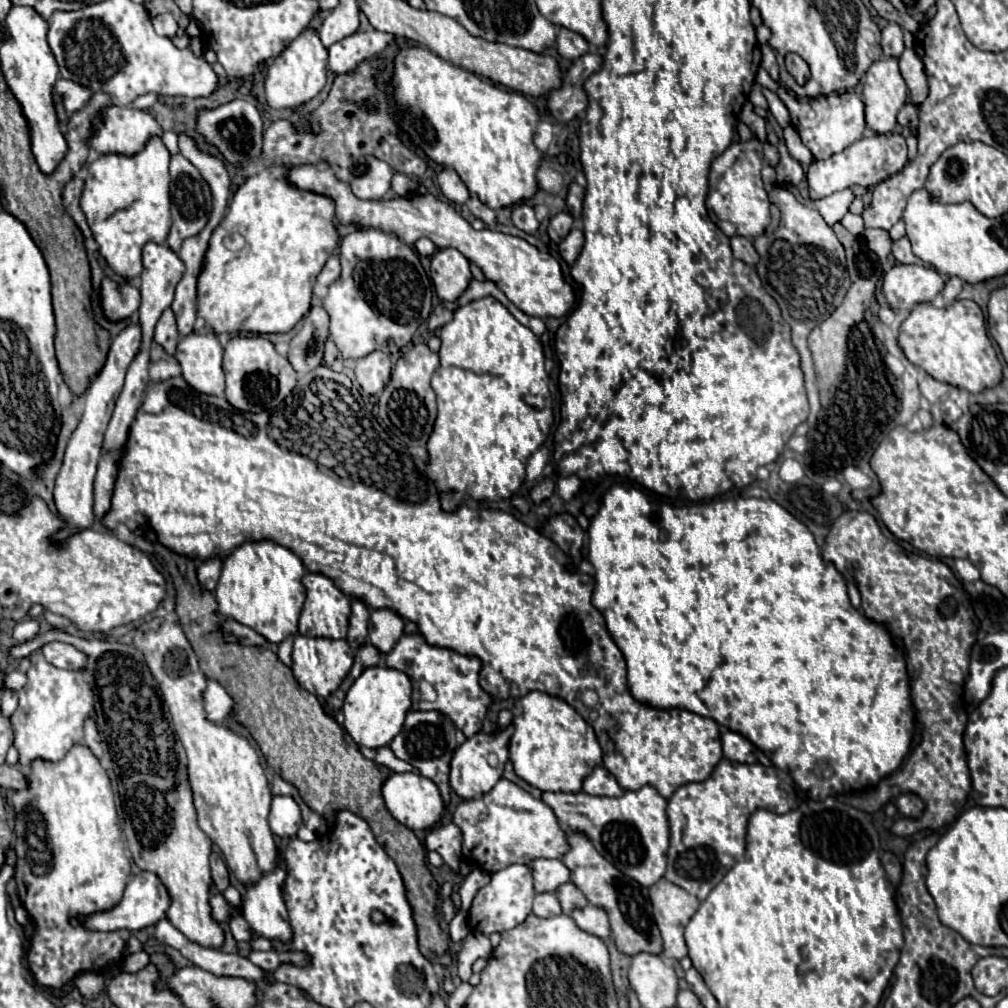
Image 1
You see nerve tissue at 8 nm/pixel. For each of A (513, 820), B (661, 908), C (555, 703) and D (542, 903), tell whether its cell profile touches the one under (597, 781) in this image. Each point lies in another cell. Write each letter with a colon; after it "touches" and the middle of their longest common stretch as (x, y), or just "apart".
A: apart
B: apart
C: touches (587, 776)
D: apart

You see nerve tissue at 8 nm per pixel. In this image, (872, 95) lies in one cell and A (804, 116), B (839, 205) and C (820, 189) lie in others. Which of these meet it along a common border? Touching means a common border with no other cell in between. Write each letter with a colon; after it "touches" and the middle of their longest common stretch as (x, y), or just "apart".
A: touches (864, 113)
B: apart
C: touches (880, 134)

